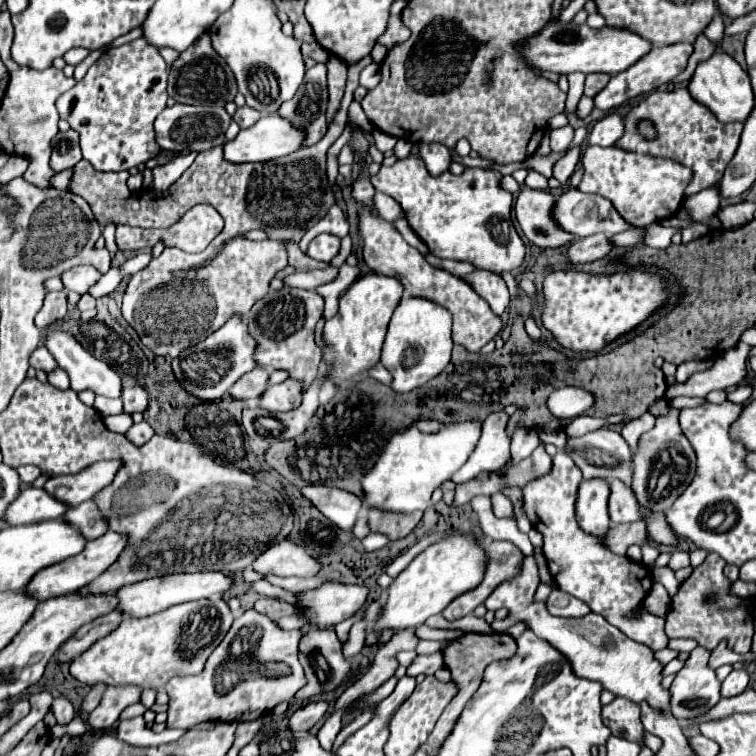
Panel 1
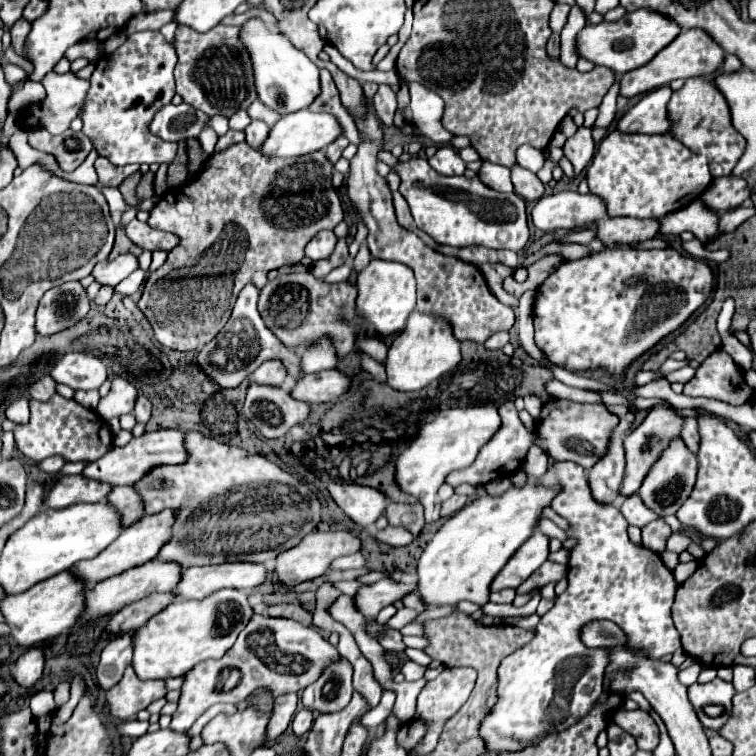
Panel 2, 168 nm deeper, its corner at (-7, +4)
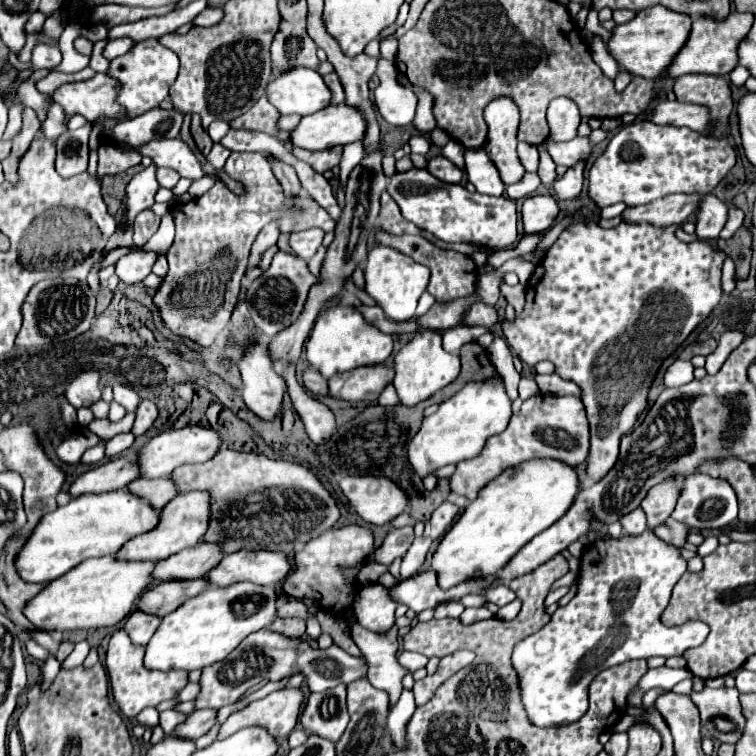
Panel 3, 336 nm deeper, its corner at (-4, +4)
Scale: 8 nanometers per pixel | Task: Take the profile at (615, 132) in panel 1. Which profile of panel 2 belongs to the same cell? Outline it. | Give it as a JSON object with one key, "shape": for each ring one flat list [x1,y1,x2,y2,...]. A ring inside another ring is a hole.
{"shape":[[671,87,649,91,635,107,627,109,617,121,617,131,623,133,661,133,669,129,665,105,671,97]]}

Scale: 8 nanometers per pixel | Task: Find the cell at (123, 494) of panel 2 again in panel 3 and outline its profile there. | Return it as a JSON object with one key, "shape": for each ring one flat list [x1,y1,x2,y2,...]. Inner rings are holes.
{"shape":[[158,477,158,479,136,479,128,485,128,489,142,497,148,499,154,507,164,507,166,503,170,503,178,491,176,491,176,483,172,481,172,477]]}

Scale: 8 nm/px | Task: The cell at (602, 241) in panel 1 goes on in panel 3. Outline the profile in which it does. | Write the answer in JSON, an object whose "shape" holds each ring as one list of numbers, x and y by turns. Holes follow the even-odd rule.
{"shape":[[676,193,664,199,658,199,656,203,648,203,644,207,630,207,622,213,622,217,626,223,652,223,660,227,682,225,698,211,700,199,702,195]]}

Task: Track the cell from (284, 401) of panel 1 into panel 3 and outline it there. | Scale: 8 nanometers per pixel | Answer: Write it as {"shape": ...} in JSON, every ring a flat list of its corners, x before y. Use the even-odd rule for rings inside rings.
{"shape":[[374,365,358,367,330,379,330,395,342,401,376,401,378,395,394,379,394,367]]}

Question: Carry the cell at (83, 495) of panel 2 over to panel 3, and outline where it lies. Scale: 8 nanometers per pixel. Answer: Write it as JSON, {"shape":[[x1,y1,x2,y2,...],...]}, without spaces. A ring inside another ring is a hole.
{"shape":[[114,459,108,463,98,465,96,469,80,475,72,487,70,495,78,497,82,493,106,493,106,491,116,491,124,489,128,483,140,477,140,465,134,459]]}

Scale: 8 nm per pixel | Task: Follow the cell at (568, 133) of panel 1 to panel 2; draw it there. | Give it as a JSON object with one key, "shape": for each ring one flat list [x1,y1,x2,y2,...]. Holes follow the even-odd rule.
{"shape":[[579,127,577,133,565,141,563,153,573,163,575,175,579,175,587,167,587,163,591,161,593,153,595,153,595,141,591,137,591,129]]}

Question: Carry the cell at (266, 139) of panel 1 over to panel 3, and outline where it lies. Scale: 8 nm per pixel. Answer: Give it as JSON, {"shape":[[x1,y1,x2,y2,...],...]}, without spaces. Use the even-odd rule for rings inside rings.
{"shape":[[338,103,302,117,300,125,290,133,290,139,298,147,320,151,354,143,364,137,364,131,366,123,360,111,346,103]]}

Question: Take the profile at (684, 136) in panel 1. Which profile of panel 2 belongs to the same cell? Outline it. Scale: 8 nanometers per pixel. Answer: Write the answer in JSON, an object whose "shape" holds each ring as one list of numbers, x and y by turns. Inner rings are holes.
{"shape":[[703,77,687,79,679,91,673,91,671,101,667,105,667,115,675,119,675,127,671,127,671,131,665,131,665,133,675,135,675,139,679,139,683,145,687,145,697,155,705,155,713,179,725,177,731,173,731,169,741,159,747,147,747,141,731,125,729,105,711,81,705,81]]}

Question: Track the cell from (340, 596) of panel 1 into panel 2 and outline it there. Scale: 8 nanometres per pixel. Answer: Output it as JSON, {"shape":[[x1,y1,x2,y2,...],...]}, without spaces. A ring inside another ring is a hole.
{"shape":[[381,579,373,585,363,585,357,593,355,593,355,609,365,615,367,619,377,617,377,613,385,607,391,605,393,601,401,599,405,593,415,591,415,585,403,585,403,583,395,583,393,579]]}

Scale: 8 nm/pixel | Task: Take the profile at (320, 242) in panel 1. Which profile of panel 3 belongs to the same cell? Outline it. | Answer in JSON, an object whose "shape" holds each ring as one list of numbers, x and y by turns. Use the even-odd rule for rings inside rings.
{"shape":[[308,229,308,231,300,231,300,233,292,233,288,243,298,257,308,261,318,251,318,247,322,245,322,239,324,239,322,229]]}

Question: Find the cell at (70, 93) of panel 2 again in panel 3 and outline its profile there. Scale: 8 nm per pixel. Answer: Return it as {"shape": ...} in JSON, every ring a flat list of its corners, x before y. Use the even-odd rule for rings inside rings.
{"shape":[[98,73,96,77,80,83,66,83,54,91,54,101,64,105,68,119,74,113,84,115,90,123,98,117,112,117,122,119,126,117,124,107,118,103,120,83,112,77]]}

